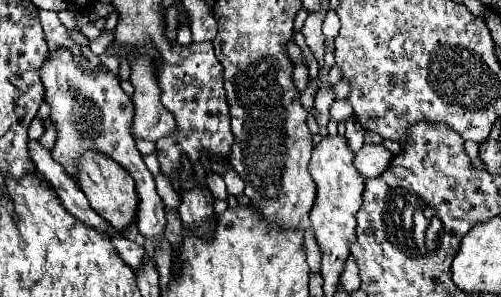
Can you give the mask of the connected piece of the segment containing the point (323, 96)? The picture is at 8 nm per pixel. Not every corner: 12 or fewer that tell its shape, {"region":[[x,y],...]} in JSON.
{"region":[[321,88],[315,96],[315,118],[319,134],[327,136],[329,106],[335,94]]}

